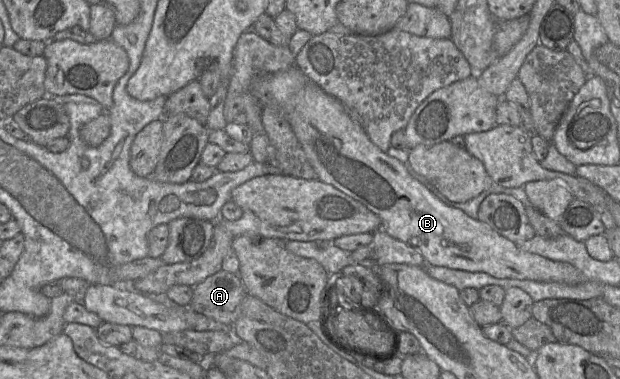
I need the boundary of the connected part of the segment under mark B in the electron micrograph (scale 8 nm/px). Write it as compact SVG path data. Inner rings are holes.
M296 65L276 73L257 75L250 92L262 107L276 107L284 113L320 181L366 206L380 218L382 230L416 248L426 263L485 272L496 278L568 285L585 281L571 264L525 252L486 223L443 203L408 172L404 163L372 143L360 121Z

